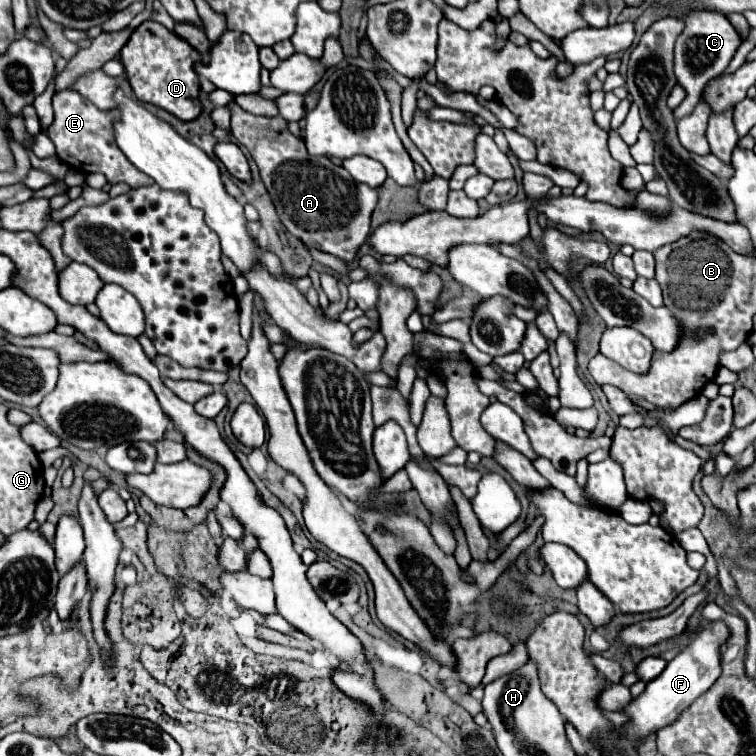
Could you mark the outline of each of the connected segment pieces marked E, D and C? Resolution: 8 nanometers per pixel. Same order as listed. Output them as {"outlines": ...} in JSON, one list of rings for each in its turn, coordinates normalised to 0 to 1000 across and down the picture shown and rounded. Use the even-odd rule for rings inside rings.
{"outlines":[[[[87,118],[79,123],[71,123],[69,128],[71,142],[71,163],[66,168],[66,184],[74,192],[74,202],[79,213],[87,218],[108,226],[108,229],[138,229],[143,242],[169,242],[172,247],[190,247],[201,245],[204,237],[198,237],[193,229],[183,226],[161,200],[156,200],[156,192],[151,189],[151,163],[156,157],[156,147],[135,147],[124,142],[114,128],[108,128],[98,118]]],[[[206,28],[185,30],[159,67],[159,81],[167,91],[180,131],[214,142],[241,160],[259,157],[265,149],[265,110],[257,97],[257,83],[262,78],[267,78],[267,70],[251,62],[246,52],[230,46],[230,41],[222,41],[217,33]]],[[[915,15],[915,17],[910,17],[907,41],[894,54],[894,67],[892,67],[892,97],[897,102],[897,110],[907,118],[910,126],[889,147],[892,149],[892,160],[899,160],[902,155],[913,152],[913,147],[918,147],[918,142],[926,134],[929,115],[939,104],[944,104],[944,102],[958,97],[958,91],[963,89],[963,83],[971,75],[974,65],[979,62],[979,57],[981,57],[981,52],[979,52],[976,41],[968,36],[968,30],[960,25],[960,20],[944,17],[944,15]]]]}

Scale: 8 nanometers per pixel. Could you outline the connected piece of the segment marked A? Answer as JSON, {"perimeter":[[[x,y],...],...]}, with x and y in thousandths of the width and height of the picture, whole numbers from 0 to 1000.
{"perimeter":[[[302,136],[302,144],[307,149],[307,179],[339,213],[347,242],[352,245],[376,300],[399,321],[466,345],[489,308],[489,284],[505,247],[487,247],[468,239],[458,224],[442,218],[437,210],[423,208],[421,221],[421,208],[410,208],[402,187],[384,176],[381,163],[373,155],[333,152],[315,136]]]}

